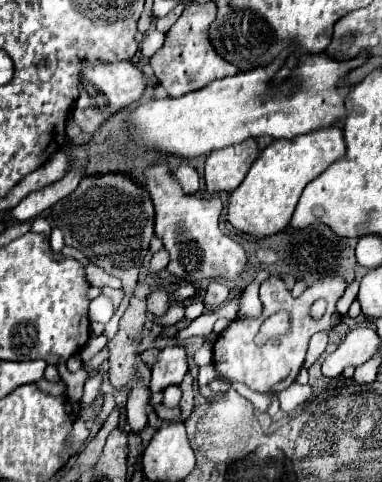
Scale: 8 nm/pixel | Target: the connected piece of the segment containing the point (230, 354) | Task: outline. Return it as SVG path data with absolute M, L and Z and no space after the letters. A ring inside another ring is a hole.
M270 277L260 285L260 301L262 301L262 315L256 319L234 319L216 339L214 343L214 367L220 373L222 379L226 381L242 381L246 383L252 391L260 391L260 393L278 393L286 387L290 387L304 363L306 357L306 349L308 349L308 341L314 333L318 331L326 331L330 329L330 319L332 313L336 311L336 301L342 297L346 289L346 281L342 281L342 277L324 277L322 281L316 281L314 285L310 285L298 299L294 299L290 295L290 291L286 289L282 279ZM316 299L326 299L328 301L328 309L324 313L324 317L320 321L314 321L310 317L310 307ZM278 309L284 309L290 313L292 317L292 331L284 337L278 337L276 341L270 341L262 347L256 347L254 343L254 335L258 333L260 325Z

